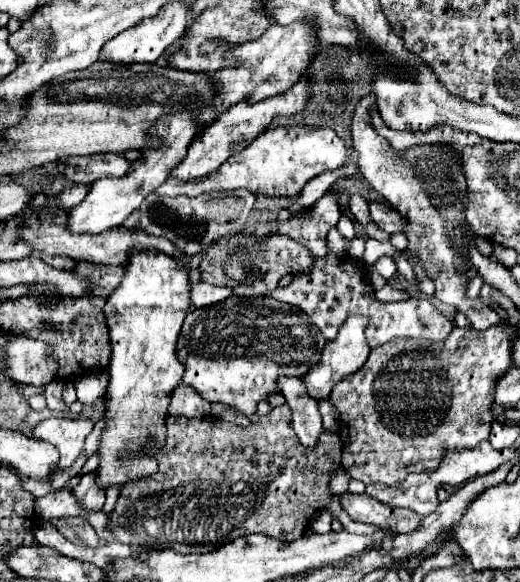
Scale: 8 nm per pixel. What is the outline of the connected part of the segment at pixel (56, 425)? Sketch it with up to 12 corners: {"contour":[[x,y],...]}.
{"contour":[[42,420],[32,436],[60,452],[70,468],[92,432],[92,420]]}

